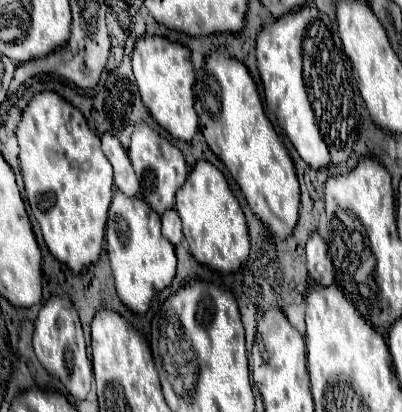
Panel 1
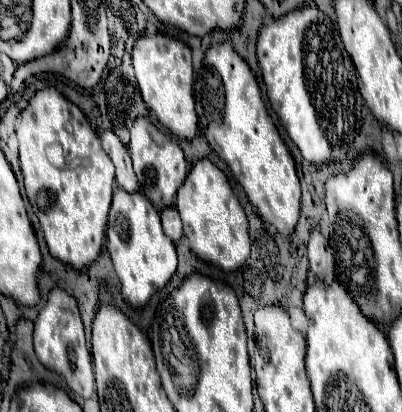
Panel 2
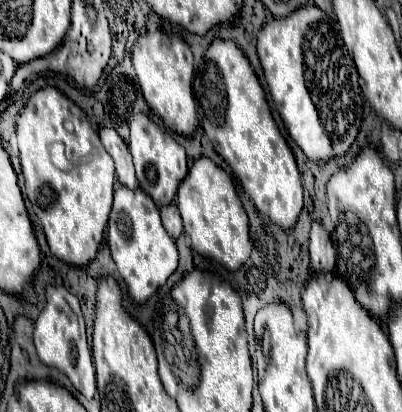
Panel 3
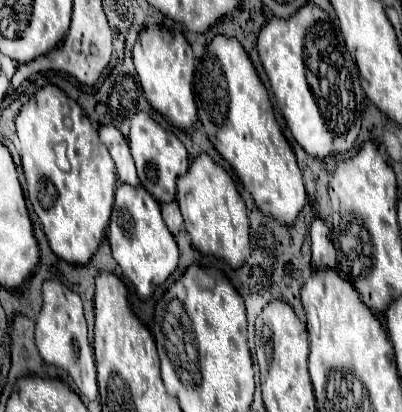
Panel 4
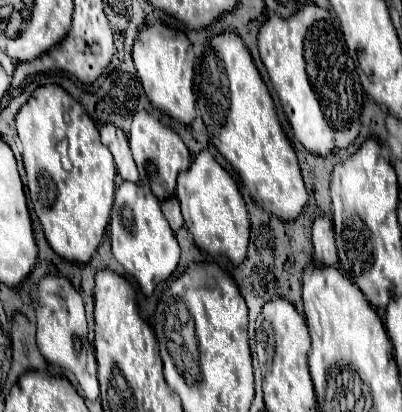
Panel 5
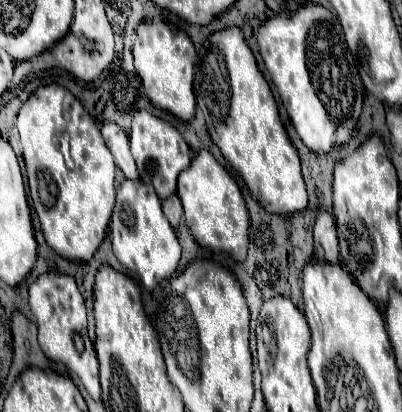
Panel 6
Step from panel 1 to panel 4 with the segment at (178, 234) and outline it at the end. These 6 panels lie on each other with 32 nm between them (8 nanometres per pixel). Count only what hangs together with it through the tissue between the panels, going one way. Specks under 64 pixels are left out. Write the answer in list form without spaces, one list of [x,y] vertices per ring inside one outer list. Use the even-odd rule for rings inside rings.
[[[172,200],[168,204],[162,204],[162,216],[164,216],[164,222],[168,224],[170,232],[176,236],[182,228],[182,214],[180,214],[180,208],[178,208],[178,202]]]

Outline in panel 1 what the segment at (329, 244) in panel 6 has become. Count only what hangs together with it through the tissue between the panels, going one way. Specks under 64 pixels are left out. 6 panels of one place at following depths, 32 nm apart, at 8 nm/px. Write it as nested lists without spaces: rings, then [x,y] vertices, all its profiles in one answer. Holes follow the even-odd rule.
[[[314,232],[306,244],[306,262],[308,262],[308,272],[310,276],[322,284],[330,286],[334,284],[334,266],[332,266],[332,256],[328,252],[326,240]]]

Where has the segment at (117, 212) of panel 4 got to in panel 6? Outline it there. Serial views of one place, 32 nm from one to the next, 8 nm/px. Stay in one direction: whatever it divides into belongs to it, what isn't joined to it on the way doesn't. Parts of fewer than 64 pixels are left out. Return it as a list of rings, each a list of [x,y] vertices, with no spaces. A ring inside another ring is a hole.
[[[138,178],[122,180],[116,194],[110,234],[116,258],[132,272],[132,276],[136,276],[142,282],[144,288],[152,290],[158,282],[168,278],[178,268],[180,244],[176,232],[168,224],[168,218],[162,212],[162,204],[160,198],[156,196],[156,190],[144,184],[142,180]]]

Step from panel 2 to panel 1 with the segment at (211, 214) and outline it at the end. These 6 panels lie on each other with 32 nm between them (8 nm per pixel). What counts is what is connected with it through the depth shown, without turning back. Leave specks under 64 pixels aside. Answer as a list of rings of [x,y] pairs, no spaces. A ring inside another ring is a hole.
[[[208,160],[196,162],[186,182],[176,192],[174,208],[182,218],[184,238],[188,240],[190,252],[198,262],[228,274],[236,272],[248,260],[250,238],[244,212],[234,198],[224,174],[214,164]]]

